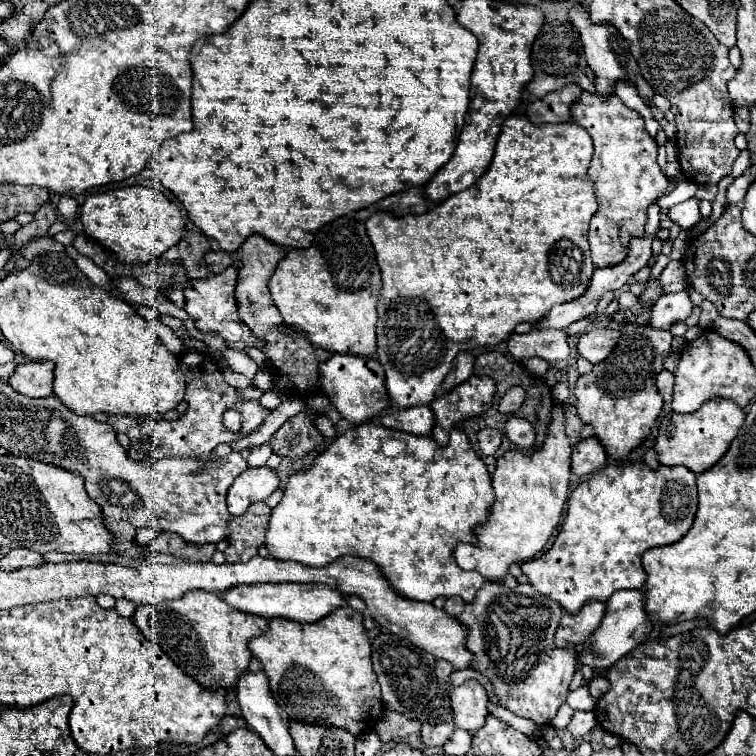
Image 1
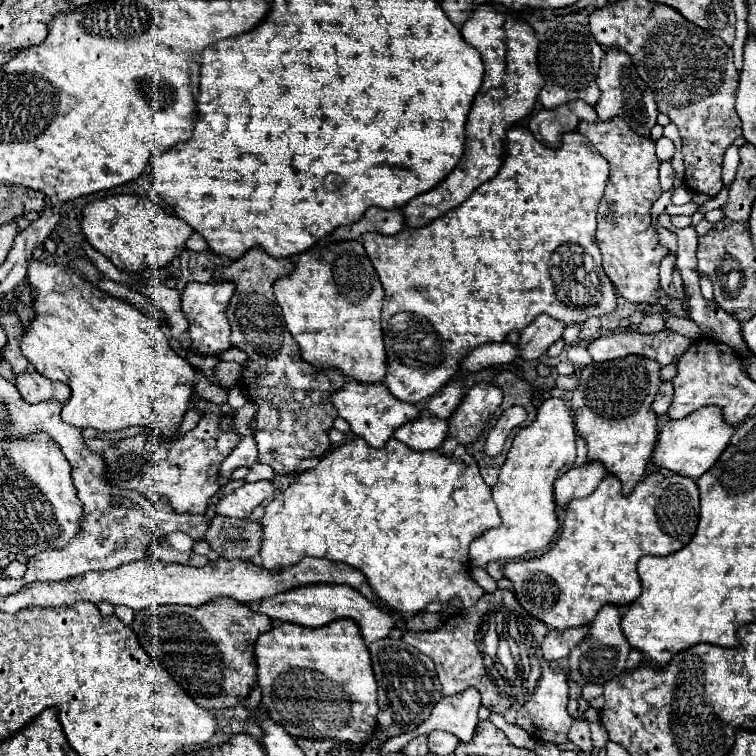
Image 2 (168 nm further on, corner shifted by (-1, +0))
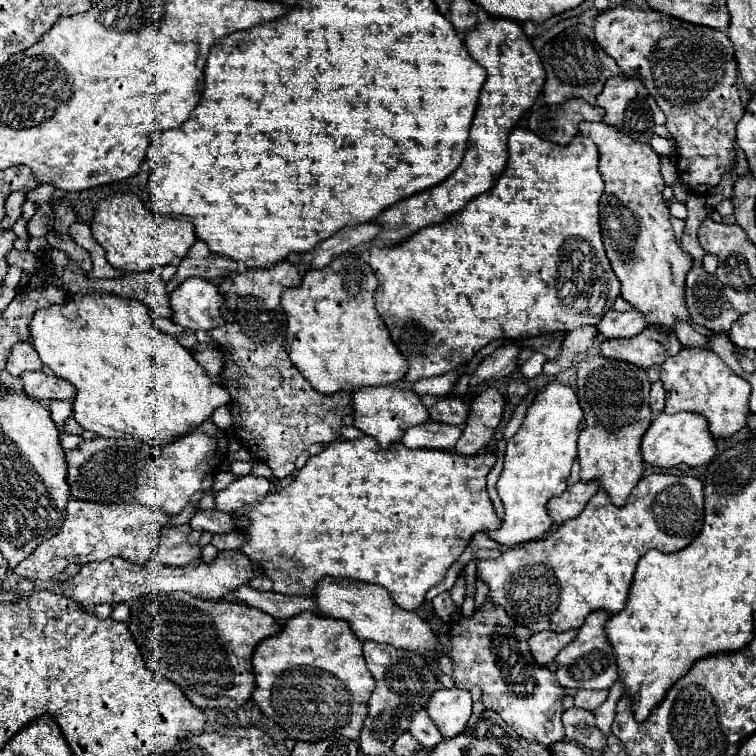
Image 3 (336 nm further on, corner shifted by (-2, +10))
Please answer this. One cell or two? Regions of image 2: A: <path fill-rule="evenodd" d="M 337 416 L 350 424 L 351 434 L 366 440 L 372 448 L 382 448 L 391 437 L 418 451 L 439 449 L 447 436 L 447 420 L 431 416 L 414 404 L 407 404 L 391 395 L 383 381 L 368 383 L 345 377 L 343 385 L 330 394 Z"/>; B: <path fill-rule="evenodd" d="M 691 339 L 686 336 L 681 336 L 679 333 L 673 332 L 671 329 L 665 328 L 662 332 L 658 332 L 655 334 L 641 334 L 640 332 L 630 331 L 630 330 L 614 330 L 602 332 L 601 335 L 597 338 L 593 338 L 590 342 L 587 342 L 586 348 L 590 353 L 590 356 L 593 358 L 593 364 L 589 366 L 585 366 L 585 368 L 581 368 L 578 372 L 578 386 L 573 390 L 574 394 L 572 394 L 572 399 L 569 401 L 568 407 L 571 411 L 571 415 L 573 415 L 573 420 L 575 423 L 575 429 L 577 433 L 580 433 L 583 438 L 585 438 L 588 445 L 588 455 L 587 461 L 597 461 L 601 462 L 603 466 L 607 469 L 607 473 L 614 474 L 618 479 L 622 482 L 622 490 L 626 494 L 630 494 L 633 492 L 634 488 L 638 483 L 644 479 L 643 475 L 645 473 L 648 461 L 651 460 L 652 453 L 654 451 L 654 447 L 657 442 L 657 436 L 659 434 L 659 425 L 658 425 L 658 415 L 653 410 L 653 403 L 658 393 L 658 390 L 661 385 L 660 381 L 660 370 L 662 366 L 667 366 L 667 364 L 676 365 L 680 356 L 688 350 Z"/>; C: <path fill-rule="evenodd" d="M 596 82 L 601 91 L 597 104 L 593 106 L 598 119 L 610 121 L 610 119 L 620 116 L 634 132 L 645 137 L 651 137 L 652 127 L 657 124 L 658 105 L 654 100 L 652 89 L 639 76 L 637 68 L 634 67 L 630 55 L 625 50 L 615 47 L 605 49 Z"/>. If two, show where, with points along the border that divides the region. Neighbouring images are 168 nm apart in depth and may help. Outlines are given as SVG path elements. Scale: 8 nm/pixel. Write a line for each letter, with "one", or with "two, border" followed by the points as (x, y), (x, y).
A: two, border (422, 413), (416, 418), (402, 423), (393, 432), (393, 436)
B: two, border (593, 363), (619, 358), (630, 353), (641, 353), (655, 359), (661, 366)
C: one

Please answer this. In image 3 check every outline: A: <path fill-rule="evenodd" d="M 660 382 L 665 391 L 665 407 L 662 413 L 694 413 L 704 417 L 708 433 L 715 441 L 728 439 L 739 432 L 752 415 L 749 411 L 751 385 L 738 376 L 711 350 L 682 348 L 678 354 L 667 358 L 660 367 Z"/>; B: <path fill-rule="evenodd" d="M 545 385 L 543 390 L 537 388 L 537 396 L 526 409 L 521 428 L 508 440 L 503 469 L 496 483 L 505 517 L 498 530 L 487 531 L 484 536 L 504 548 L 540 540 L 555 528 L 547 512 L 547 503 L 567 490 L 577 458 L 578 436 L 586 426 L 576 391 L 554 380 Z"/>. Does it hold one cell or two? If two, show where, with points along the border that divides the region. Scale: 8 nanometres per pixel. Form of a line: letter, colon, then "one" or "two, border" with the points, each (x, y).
A: one
B: one

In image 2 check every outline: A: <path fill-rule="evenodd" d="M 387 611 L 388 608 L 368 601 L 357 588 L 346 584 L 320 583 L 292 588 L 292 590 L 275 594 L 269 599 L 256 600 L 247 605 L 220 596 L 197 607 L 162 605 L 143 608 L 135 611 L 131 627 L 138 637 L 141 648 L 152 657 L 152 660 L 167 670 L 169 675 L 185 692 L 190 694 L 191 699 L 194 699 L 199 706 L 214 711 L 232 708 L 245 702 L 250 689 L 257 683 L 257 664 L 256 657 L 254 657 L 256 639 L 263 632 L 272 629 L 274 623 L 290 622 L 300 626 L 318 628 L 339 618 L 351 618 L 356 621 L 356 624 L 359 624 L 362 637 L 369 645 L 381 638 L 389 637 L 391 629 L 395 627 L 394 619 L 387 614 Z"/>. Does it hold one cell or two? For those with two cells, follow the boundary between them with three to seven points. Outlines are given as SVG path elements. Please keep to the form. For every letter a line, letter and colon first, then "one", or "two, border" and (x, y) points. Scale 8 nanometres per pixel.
A: two, border (246, 605), (256, 612), (265, 613), (274, 622)

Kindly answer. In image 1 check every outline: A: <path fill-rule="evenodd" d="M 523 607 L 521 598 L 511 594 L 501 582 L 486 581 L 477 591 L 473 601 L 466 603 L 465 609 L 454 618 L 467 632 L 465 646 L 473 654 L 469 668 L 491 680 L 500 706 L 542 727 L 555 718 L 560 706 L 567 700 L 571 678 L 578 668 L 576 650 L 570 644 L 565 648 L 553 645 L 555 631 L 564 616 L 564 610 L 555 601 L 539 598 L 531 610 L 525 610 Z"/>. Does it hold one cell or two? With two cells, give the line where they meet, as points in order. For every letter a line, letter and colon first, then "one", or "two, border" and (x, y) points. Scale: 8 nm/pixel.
A: one

